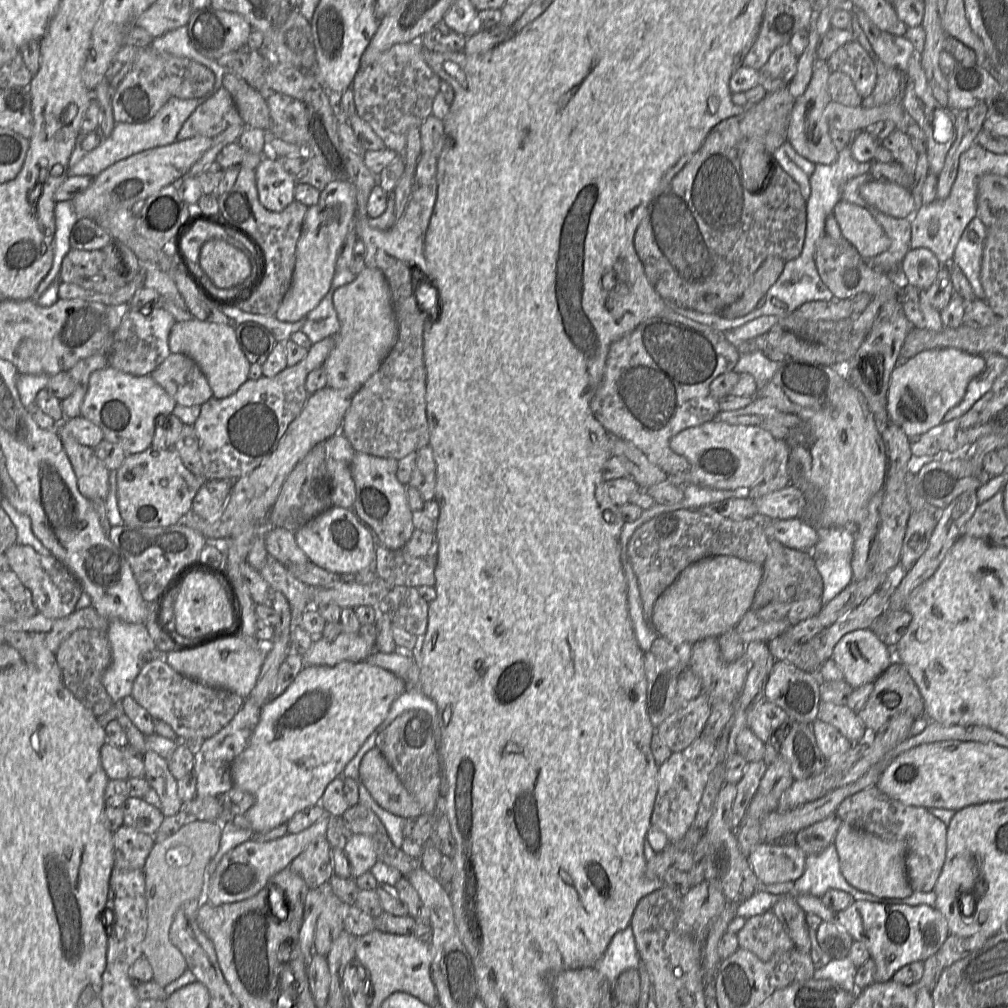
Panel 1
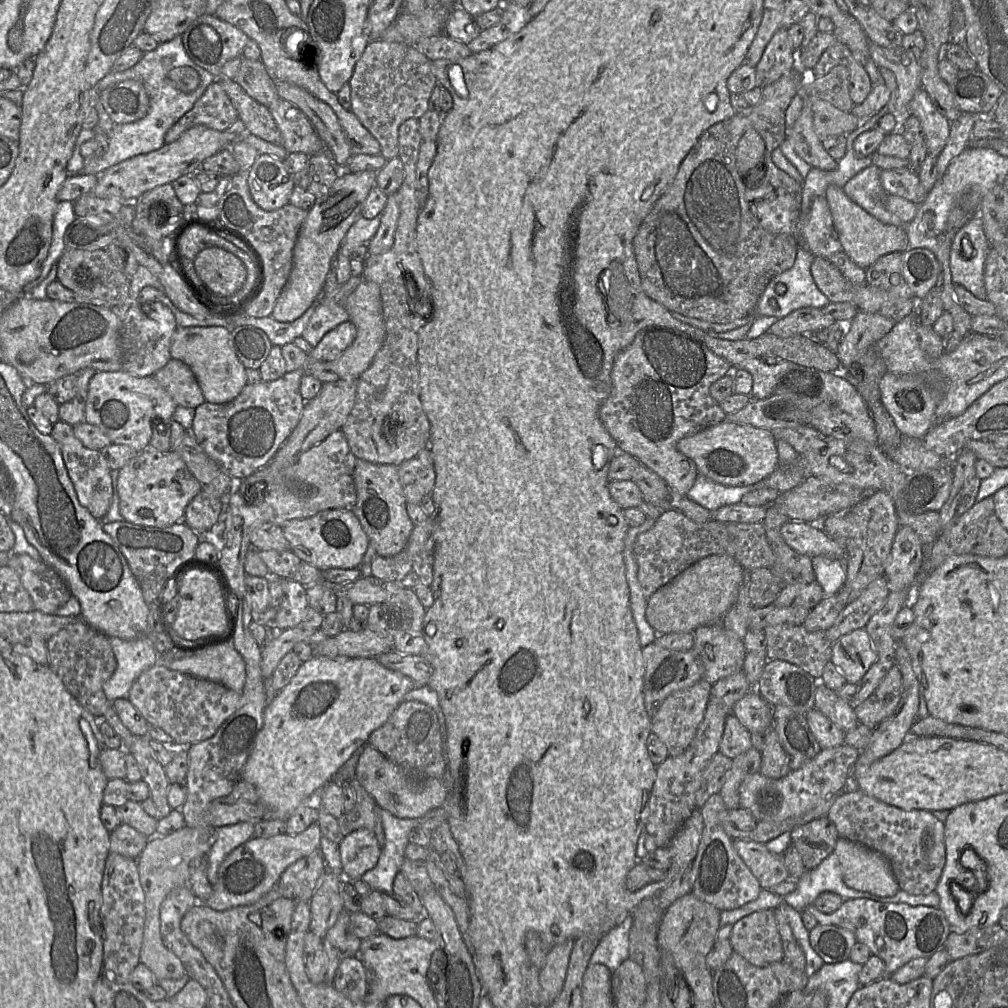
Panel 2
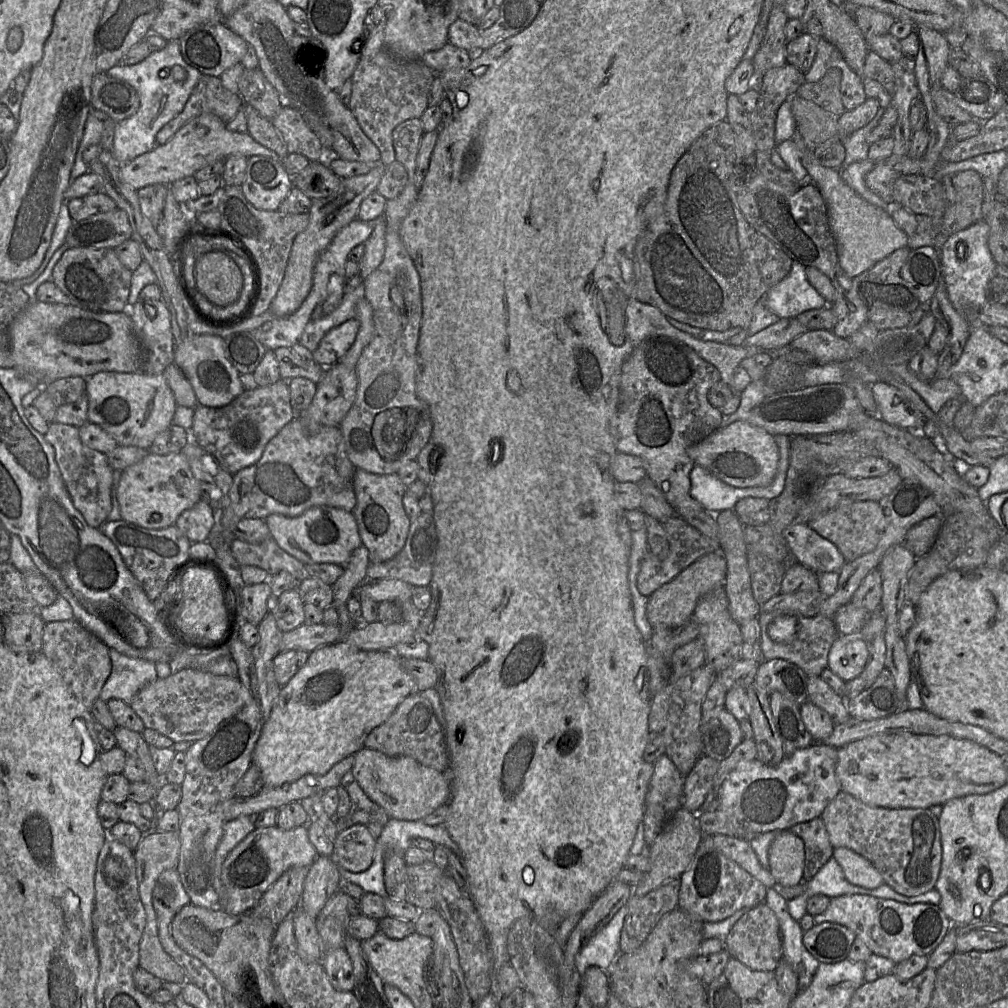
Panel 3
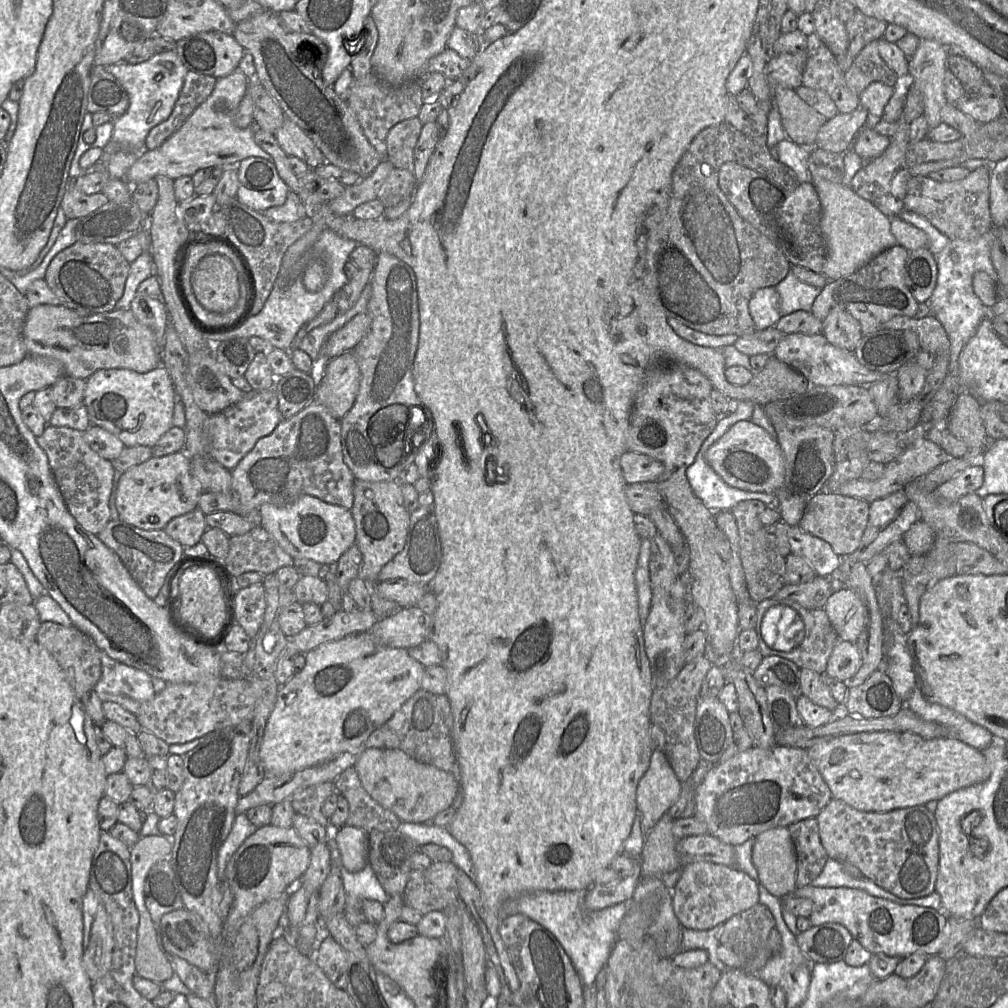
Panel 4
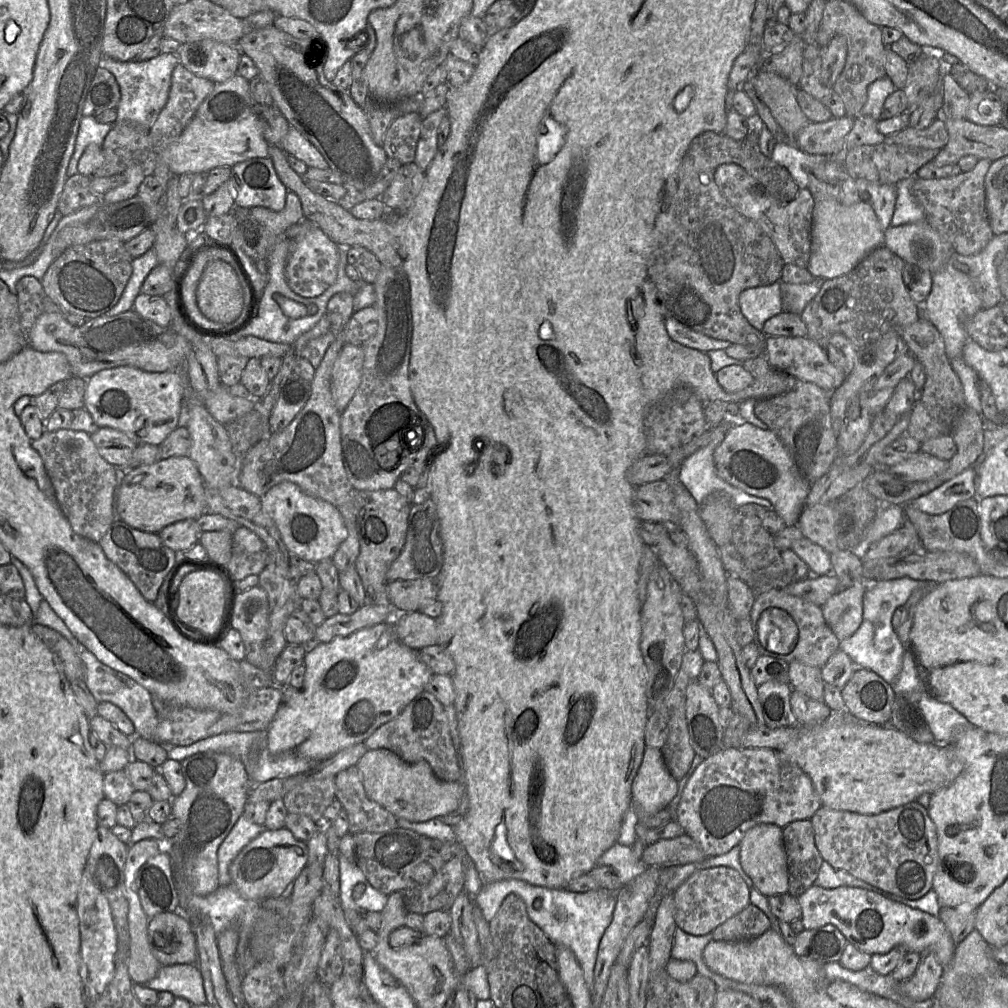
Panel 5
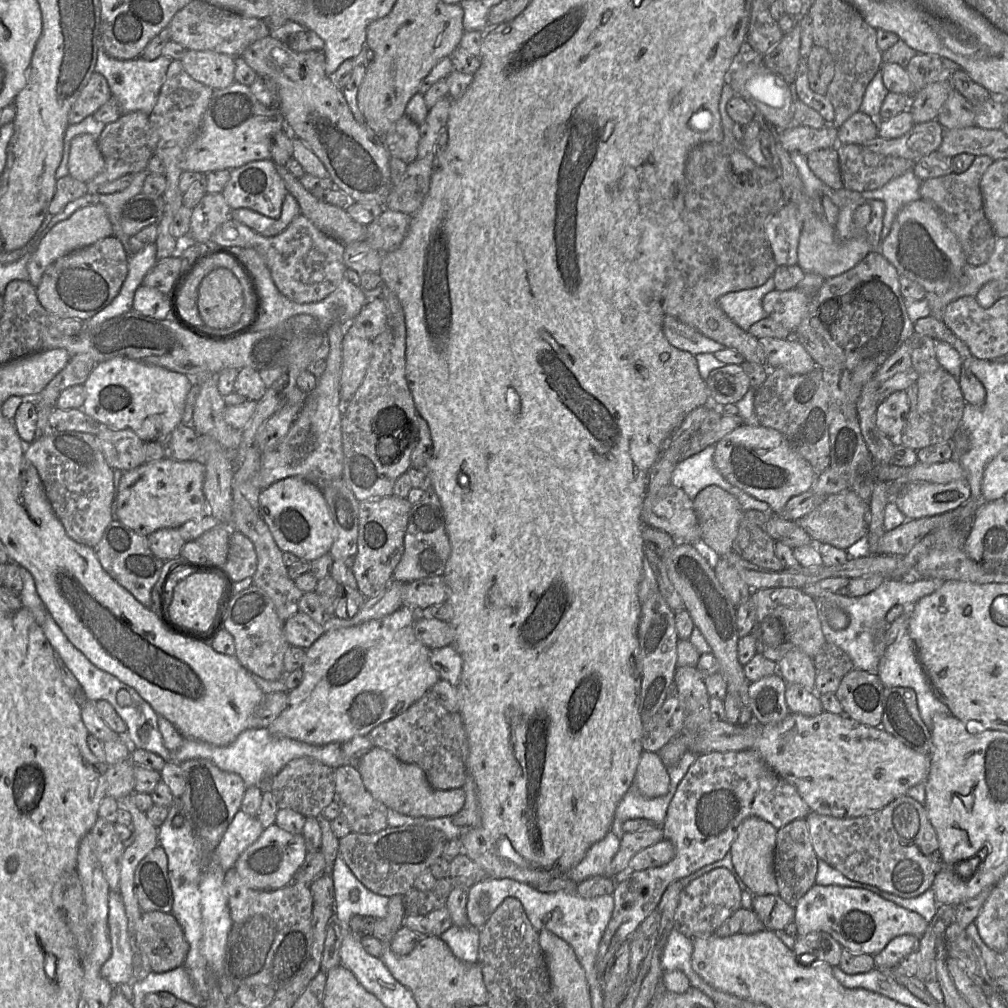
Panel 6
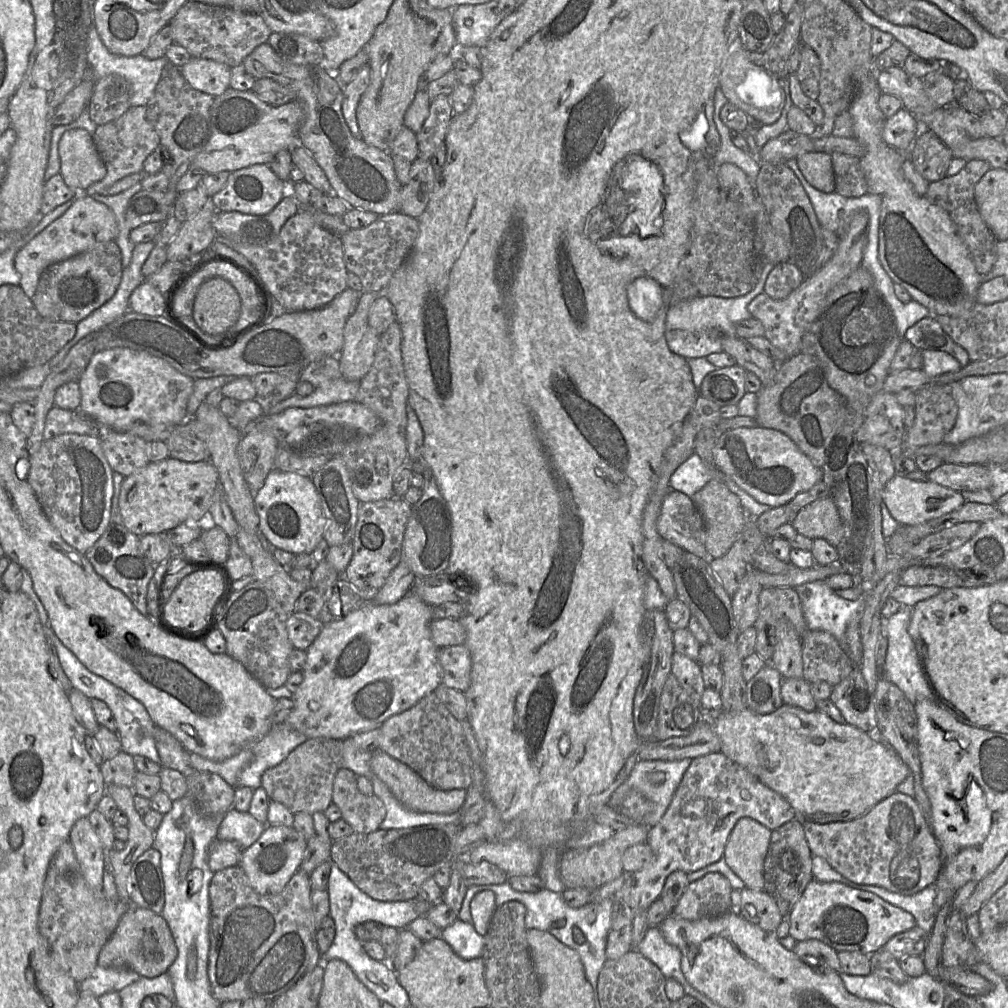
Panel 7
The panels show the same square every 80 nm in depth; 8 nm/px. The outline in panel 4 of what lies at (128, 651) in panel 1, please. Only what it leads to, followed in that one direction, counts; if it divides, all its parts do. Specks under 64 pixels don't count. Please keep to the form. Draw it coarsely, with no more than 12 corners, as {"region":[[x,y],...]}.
{"region":[[101,651],[94,692],[134,715],[155,696],[152,677]]}

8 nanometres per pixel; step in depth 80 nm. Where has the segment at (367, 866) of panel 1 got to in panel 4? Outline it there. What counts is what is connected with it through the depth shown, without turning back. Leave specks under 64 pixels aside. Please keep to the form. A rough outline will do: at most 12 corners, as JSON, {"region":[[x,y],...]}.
{"region":[[344,825],[335,832],[343,866],[358,872],[368,864],[368,833]]}

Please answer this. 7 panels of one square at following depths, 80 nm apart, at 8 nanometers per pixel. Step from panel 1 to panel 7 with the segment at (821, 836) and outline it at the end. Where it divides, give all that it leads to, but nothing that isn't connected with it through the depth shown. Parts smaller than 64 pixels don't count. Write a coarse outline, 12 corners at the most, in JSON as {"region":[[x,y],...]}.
{"region":[[803,823],[772,831],[764,889],[786,918],[813,880]]}

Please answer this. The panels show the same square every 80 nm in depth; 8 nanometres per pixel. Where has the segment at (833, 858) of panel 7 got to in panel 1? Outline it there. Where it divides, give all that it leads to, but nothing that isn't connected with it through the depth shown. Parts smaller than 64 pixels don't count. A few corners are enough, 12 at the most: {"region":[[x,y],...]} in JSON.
{"region":[[871,786],[845,798],[842,822],[904,841],[915,892],[941,873],[947,826]]}

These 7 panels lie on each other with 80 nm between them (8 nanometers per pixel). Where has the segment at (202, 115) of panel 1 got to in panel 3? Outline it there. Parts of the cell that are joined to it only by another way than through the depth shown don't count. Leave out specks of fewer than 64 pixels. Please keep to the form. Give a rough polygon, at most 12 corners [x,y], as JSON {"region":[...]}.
{"region":[[202,74],[182,112],[156,134],[166,143],[203,113],[227,123],[243,104],[219,77]]}

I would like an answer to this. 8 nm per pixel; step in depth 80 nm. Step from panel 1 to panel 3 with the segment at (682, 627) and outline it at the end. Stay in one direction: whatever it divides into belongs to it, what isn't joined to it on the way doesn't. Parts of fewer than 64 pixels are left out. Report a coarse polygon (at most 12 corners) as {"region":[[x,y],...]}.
{"region":[[706,554],[649,597],[653,627],[675,629],[723,586],[727,563]]}

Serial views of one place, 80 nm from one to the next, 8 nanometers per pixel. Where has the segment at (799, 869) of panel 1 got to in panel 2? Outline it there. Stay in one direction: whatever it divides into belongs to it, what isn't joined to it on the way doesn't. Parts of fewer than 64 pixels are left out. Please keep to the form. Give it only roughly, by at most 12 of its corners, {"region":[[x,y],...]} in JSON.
{"region":[[743,838],[733,845],[762,888],[790,879],[783,854]]}

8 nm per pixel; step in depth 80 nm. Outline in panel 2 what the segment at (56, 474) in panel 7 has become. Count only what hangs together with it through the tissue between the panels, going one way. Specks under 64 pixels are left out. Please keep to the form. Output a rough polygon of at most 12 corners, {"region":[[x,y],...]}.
{"region":[[59,420],[58,443],[79,503],[102,520],[112,503],[111,468]]}

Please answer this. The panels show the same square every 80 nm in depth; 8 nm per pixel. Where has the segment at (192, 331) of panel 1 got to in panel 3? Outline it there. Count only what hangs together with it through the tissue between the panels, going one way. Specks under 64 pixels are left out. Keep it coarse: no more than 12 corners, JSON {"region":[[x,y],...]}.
{"region":[[189,334],[174,363],[198,405],[223,407],[245,388],[224,338]]}

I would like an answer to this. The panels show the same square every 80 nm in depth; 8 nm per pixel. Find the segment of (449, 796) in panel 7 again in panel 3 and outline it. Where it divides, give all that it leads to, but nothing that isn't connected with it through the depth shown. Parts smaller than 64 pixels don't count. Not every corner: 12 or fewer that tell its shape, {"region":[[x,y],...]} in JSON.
{"region":[[363,747],[352,773],[390,818],[449,802],[445,773]]}

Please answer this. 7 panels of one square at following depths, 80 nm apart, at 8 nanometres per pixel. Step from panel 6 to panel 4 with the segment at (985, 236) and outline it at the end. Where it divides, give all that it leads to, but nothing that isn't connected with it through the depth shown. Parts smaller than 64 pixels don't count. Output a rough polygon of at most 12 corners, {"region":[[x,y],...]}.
{"region":[[989,168],[907,182],[904,209],[949,240],[992,226]]}

